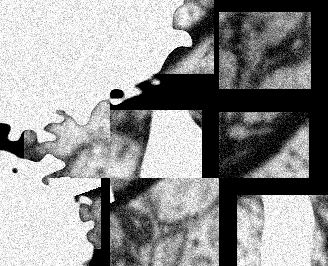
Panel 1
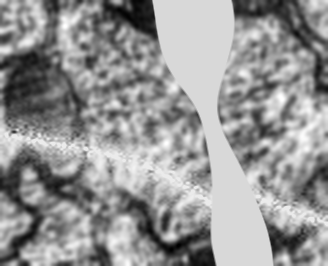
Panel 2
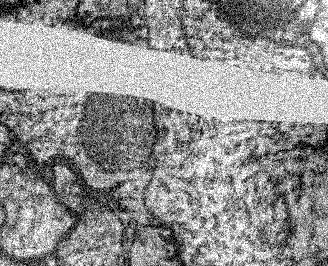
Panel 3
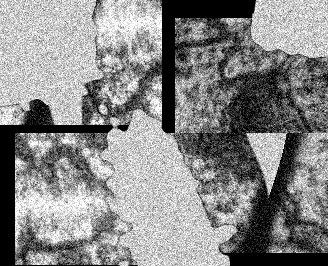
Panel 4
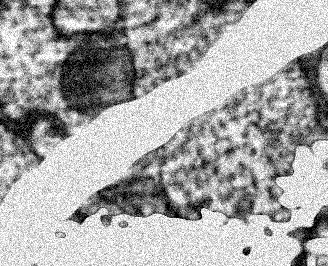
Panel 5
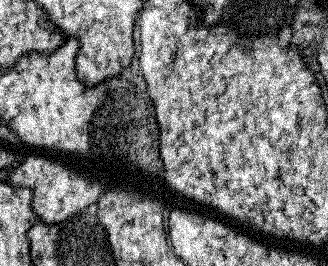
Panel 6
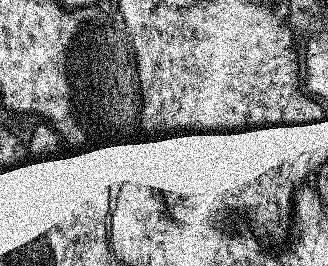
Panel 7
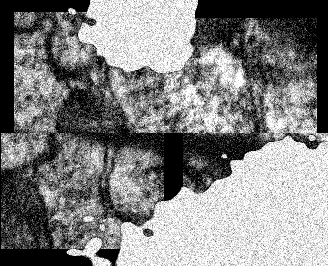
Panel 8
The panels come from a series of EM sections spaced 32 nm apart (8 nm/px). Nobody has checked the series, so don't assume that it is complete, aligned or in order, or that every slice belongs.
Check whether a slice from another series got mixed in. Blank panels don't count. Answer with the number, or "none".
1

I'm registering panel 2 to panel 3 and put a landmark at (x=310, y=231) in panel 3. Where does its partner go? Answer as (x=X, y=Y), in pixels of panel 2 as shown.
(x=290, y=157)

